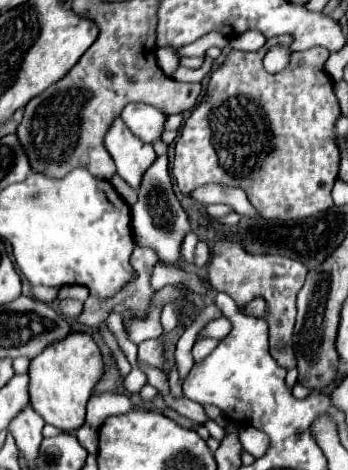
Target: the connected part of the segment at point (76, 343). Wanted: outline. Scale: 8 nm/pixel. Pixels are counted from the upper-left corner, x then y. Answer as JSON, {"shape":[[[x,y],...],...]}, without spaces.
{"shape":[[[71,331],[67,337],[53,341],[29,365],[29,395],[31,407],[45,419],[45,423],[63,431],[73,431],[83,425],[85,405],[93,393],[95,383],[103,373],[101,351],[95,341],[81,331]]]}

